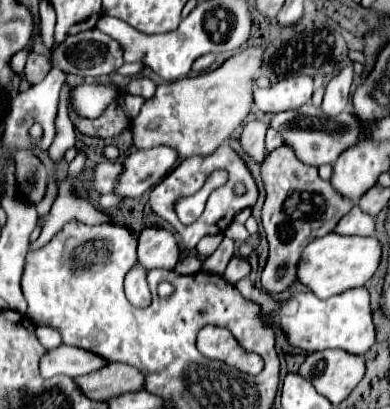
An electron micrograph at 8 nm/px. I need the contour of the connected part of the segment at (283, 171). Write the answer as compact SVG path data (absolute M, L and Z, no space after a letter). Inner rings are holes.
M287 145L273 149L265 157L265 161L261 163L261 179L265 185L265 193L267 193L265 205L261 211L261 223L267 233L267 241L269 241L269 259L261 273L261 287L263 287L263 291L275 295L275 293L287 291L297 281L293 271L287 271L283 279L277 279L275 269L281 263L289 263L297 269L301 251L311 243L311 239L333 233L333 227L339 223L339 219L343 215L349 213L349 209L353 207L353 201L343 199L331 187L331 183L323 181L317 175L315 167L299 163L299 159L293 155L291 147L287 147ZM287 213L291 213L291 225L289 225Z

